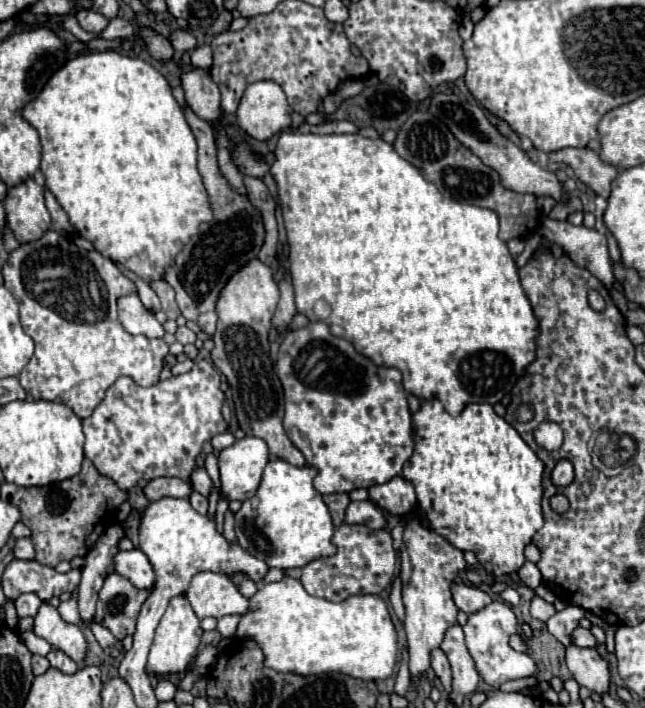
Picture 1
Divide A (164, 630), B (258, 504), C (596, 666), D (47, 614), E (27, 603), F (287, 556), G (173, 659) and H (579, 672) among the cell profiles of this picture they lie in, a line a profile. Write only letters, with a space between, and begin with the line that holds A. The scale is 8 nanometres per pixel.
A G
B F
C H
D
E

